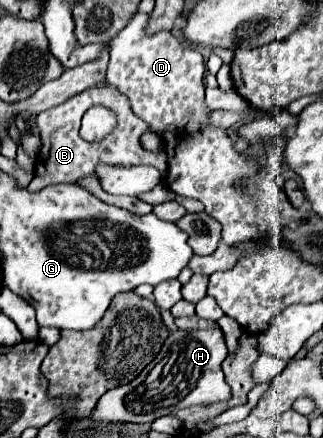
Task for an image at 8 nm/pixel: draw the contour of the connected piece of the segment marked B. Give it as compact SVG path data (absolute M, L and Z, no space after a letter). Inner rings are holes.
M113 85L87 89L87 91L71 97L69 101L39 113L37 115L37 129L39 129L43 145L41 145L41 151L35 159L35 177L27 187L29 191L39 191L39 189L53 185L53 183L77 183L81 177L93 175L97 163L111 163L111 165L125 165L125 167L153 165L155 169L159 169L165 175L165 167L167 167L165 155L145 151L139 145L141 133L149 131L147 123L143 123L139 117L133 115L133 111L129 107L129 99L125 95L121 95ZM95 105L101 105L101 107L107 107L109 111L113 111L117 117L117 125L101 141L83 141L79 137L81 119L83 119L85 111Z

